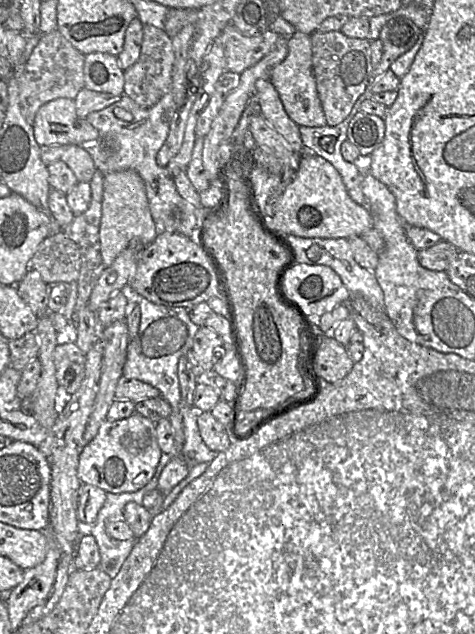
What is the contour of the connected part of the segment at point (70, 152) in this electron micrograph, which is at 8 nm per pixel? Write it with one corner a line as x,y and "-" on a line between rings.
80,145
40,146
40,158
45,165
62,161
68,165
79,182
90,182
96,167
88,151

